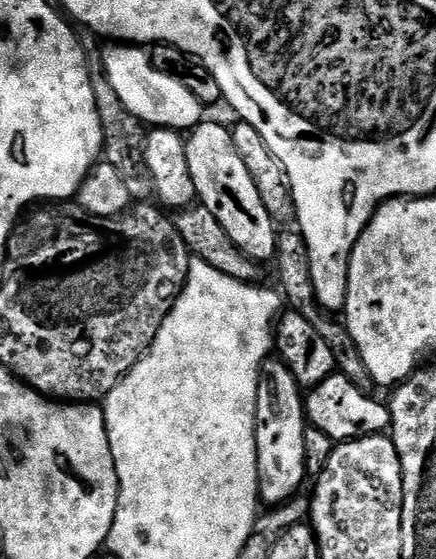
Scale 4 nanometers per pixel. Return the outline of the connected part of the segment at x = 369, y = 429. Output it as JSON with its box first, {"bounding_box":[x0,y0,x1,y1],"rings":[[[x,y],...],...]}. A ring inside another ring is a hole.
{"bounding_box":[305,374,391,442],"rings":[[[336,374],[325,378],[325,382],[310,389],[305,396],[310,427],[325,430],[325,434],[329,434],[329,438],[336,442],[386,433],[391,427],[390,407],[374,398],[372,393],[362,392],[345,376]]]}

